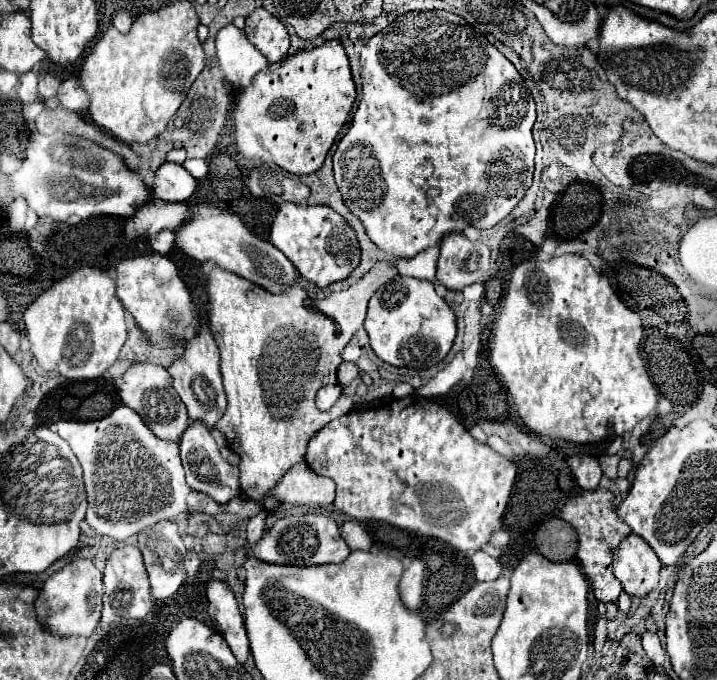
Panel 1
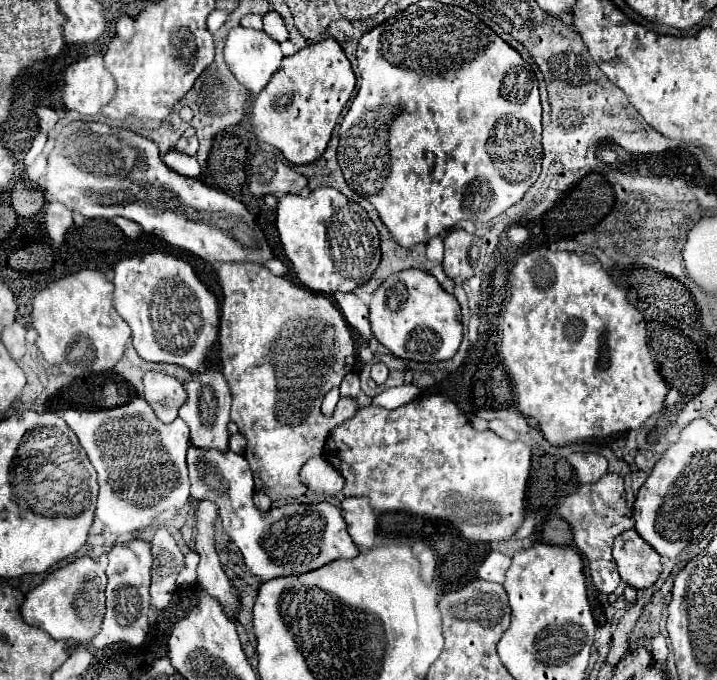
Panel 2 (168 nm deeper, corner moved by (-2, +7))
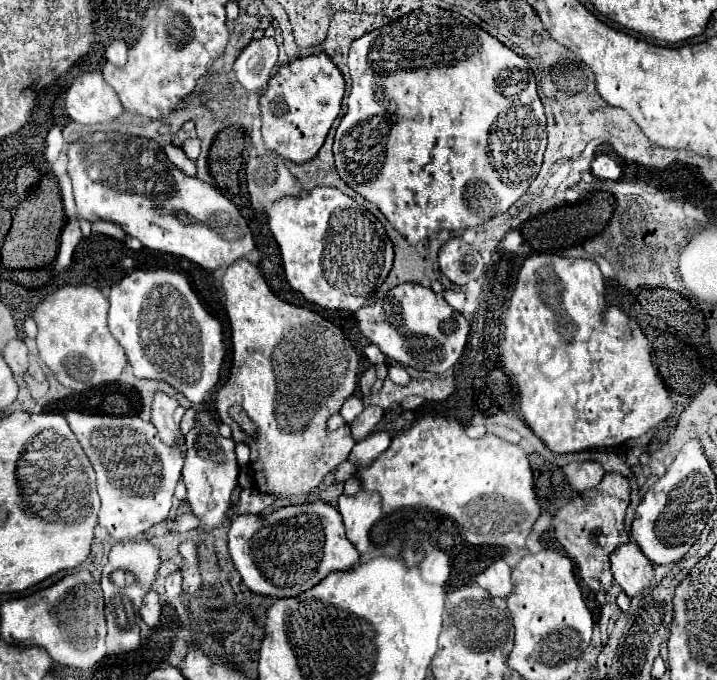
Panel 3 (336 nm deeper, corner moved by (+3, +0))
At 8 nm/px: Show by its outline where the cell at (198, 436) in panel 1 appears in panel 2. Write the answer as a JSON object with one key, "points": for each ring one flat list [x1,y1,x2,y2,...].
{"points":[[191,445,187,453,191,497,209,499,219,507,223,529,241,549,247,569,261,581,287,575,303,575,335,559,353,559,359,555,357,545,347,533,341,511,331,503,287,503,261,513,253,505,253,475,243,455,233,451,205,451]]}

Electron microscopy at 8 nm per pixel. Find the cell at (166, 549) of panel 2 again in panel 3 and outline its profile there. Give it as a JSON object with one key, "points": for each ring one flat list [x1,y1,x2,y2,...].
{"points":[[152,588,146,596,144,596,144,604,140,608,140,616,148,626,156,626,160,620,160,596,158,592]]}

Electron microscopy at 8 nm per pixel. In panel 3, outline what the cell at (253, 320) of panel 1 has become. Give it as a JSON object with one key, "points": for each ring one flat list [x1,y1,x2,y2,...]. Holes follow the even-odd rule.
{"points":[[246,258,226,268,222,276,222,290,226,294,226,314,232,330,232,368,226,384,216,394,218,416,232,428,232,438,236,442,246,442,250,446,250,468,254,470,254,486,260,488,260,492,272,494,278,500,308,496,328,472,332,472,340,462,348,458,350,450,356,444,348,424,344,424,336,432,328,432,326,420,330,414,338,412,342,402,356,390,358,354,344,338,342,330,322,318,318,312,288,304,272,294,262,272],[234,404,242,406,248,418,254,422,256,436,246,434,230,418,228,410]]}

